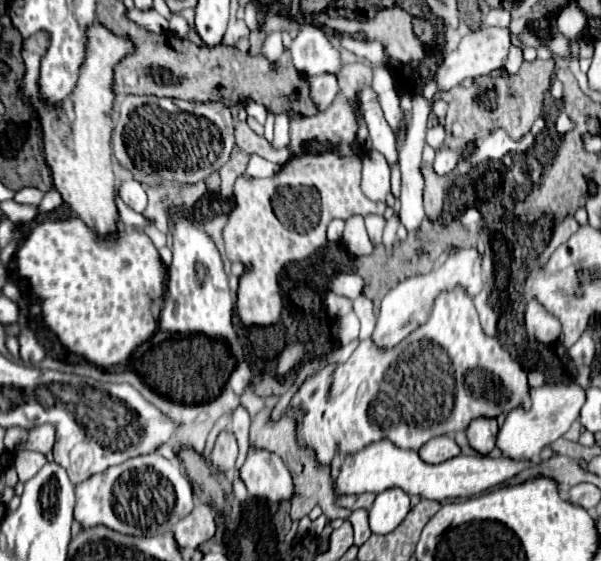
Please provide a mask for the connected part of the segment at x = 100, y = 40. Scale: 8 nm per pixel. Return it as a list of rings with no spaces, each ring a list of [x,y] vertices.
[[[95,22],[93,30],[89,30],[89,54],[85,56],[85,64],[81,66],[77,88],[69,96],[69,102],[65,102],[65,106],[57,110],[57,114],[49,114],[49,110],[45,110],[41,102],[37,102],[37,80],[45,46],[49,46],[49,38],[45,32],[30,36],[23,41],[21,55],[25,64],[25,74],[19,86],[19,96],[33,108],[41,124],[45,162],[51,168],[57,192],[93,232],[97,232],[99,236],[113,234],[117,222],[117,208],[113,202],[115,158],[111,150],[111,134],[113,134],[111,114],[115,108],[115,94],[111,90],[111,84],[113,84],[113,66],[125,54],[129,54],[133,46],[129,46],[127,38],[117,38],[115,34],[109,34],[109,30],[105,30],[99,22]]]

